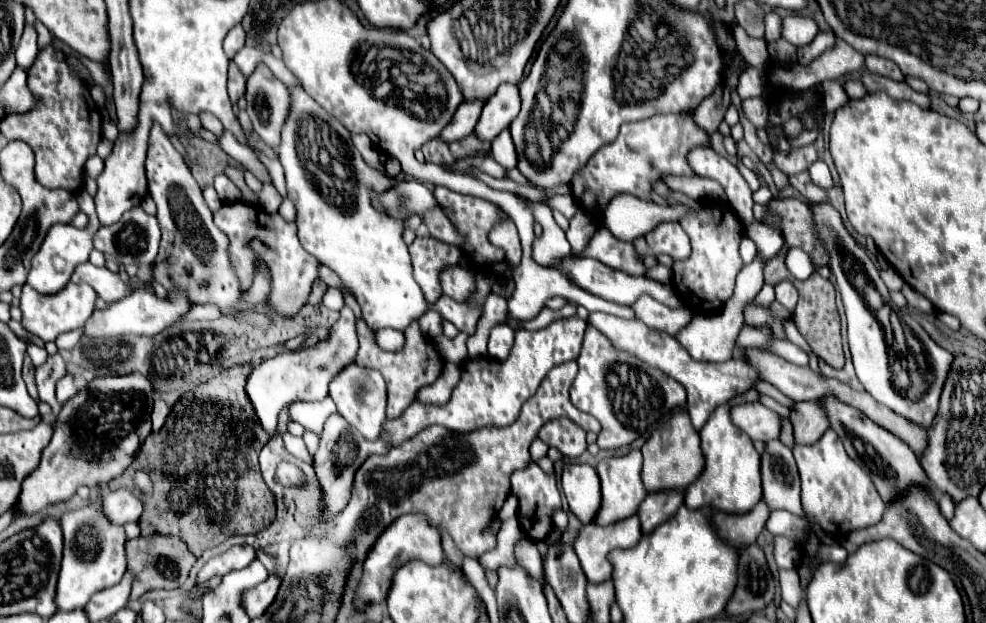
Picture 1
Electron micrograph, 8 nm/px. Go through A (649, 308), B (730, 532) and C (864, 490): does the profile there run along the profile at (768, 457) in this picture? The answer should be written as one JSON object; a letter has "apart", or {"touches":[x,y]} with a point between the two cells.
{"A":"apart","B":{"touches":[766,503]},"C":{"touches":[800,483]}}

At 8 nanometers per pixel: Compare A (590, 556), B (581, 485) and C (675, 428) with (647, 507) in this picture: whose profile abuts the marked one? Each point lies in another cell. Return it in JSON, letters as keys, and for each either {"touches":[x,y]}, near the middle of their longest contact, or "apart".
{"A":{"touches":[639,524]},"B":"apart","C":{"touches":[666,489]}}

